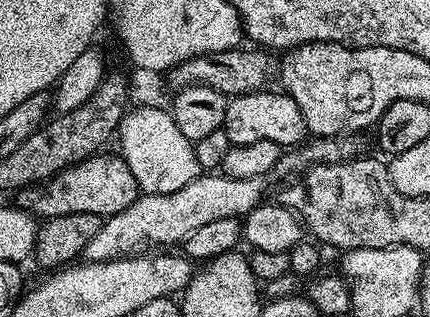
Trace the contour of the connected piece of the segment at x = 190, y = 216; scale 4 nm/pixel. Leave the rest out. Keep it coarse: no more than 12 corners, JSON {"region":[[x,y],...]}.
{"region":[[201,173],[141,194],[105,218],[93,263],[183,244],[194,229],[249,215],[265,176]]}

